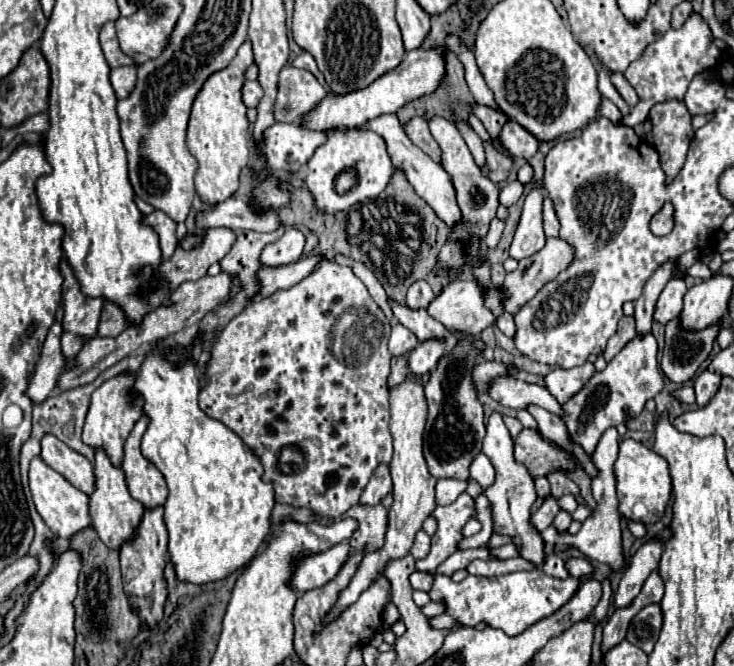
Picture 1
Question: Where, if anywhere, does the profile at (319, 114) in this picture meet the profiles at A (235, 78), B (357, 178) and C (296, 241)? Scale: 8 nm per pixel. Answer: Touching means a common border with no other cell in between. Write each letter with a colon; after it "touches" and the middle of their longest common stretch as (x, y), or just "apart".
A: apart
B: touches (345, 129)
C: apart

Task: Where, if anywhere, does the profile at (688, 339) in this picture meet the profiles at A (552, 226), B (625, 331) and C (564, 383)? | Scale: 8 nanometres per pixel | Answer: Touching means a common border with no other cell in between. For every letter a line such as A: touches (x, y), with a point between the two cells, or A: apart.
A: apart
B: apart
C: apart

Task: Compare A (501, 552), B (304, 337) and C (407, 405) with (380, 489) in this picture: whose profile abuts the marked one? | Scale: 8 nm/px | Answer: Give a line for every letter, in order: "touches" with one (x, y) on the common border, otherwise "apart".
A: apart
B: touches (370, 477)
C: touches (391, 477)

